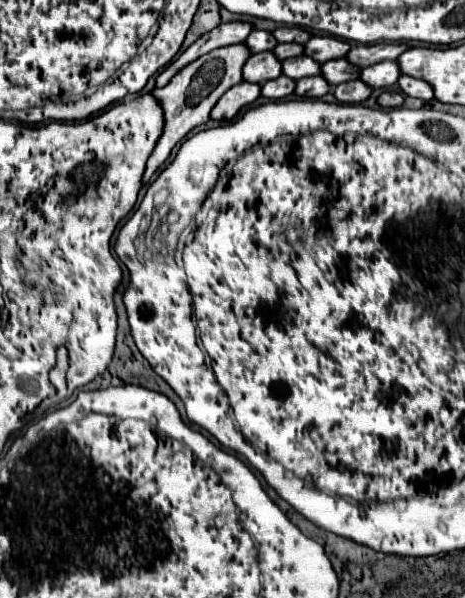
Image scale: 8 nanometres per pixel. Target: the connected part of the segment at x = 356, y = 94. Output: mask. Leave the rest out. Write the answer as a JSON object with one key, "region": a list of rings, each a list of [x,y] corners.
{"region":[[[360,79],[356,81],[348,81],[348,83],[340,83],[334,91],[334,97],[340,103],[362,103],[370,97],[372,89],[364,87],[364,83],[360,83]]]}

